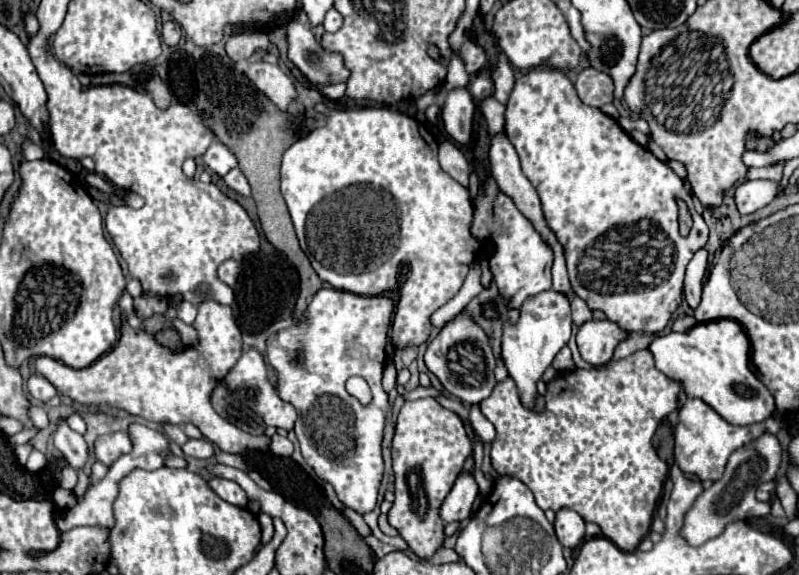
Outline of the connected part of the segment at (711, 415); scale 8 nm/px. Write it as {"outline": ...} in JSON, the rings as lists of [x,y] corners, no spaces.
{"outline":[[[687,398],[685,404],[679,408],[679,422],[675,426],[675,460],[685,474],[695,474],[701,480],[715,482],[723,476],[723,468],[733,450],[741,448],[743,444],[751,442],[753,438],[759,438],[765,432],[777,434],[781,428],[783,428],[783,420],[779,420],[779,418],[777,420],[767,418],[759,424],[749,424],[749,426],[733,426],[727,420],[723,420],[703,400]]]}

